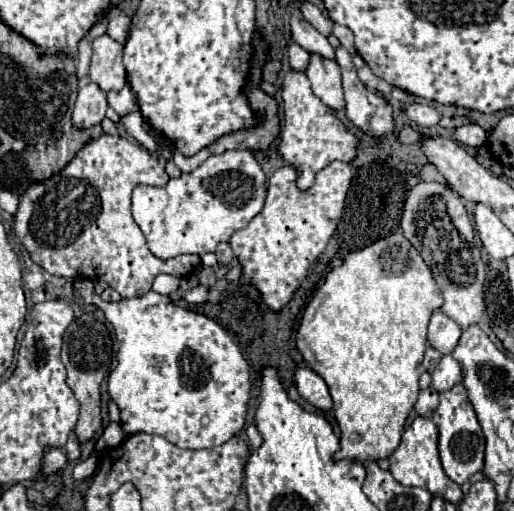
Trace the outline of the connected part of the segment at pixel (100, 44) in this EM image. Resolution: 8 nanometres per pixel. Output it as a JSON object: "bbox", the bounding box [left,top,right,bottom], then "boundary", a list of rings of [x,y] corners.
{"bbox":[91,36,125,90],"boundary":[[[99,36],[93,40],[93,58],[91,58],[91,80],[103,90],[121,90],[125,80],[125,68],[121,62],[123,46],[109,36]]]}

